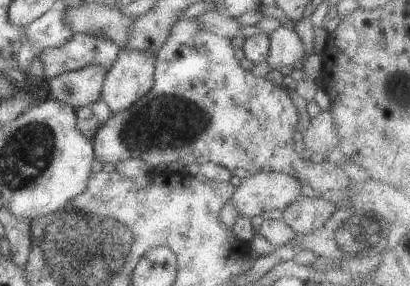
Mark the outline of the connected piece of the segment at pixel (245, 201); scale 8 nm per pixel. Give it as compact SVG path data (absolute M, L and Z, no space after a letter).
M267 171L257 173L242 180L242 184L235 188L231 202L236 206L239 214L249 219L261 215L265 211L280 209L282 212L293 204L303 194L303 183L294 175Z

